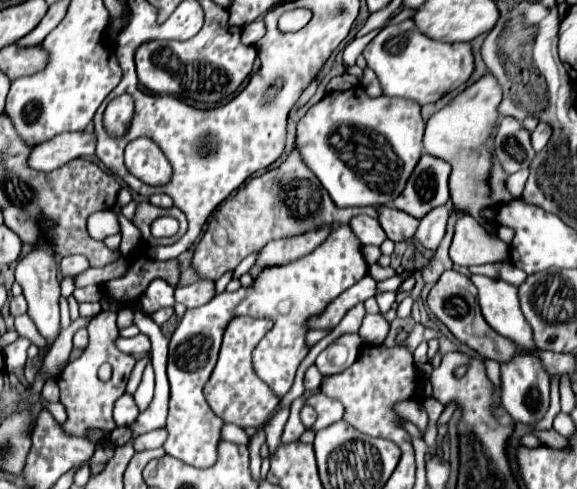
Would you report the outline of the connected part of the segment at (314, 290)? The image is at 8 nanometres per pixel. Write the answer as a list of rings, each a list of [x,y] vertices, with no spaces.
[[[341,225],[333,229],[329,237],[313,253],[289,265],[261,271],[251,287],[241,287],[235,293],[225,291],[221,295],[215,295],[209,303],[201,307],[187,309],[169,341],[167,369],[171,383],[171,399],[167,417],[169,437],[163,445],[165,453],[195,467],[209,467],[217,459],[217,443],[221,441],[219,431],[223,421],[207,405],[203,397],[203,385],[207,383],[217,363],[221,337],[235,315],[267,317],[275,321],[275,325],[281,325],[281,345],[287,345],[287,353],[265,353],[265,361],[261,361],[261,371],[255,373],[279,397],[283,397],[293,385],[299,363],[307,357],[307,331],[303,329],[303,321],[311,315],[321,313],[337,295],[347,291],[365,275],[367,263],[361,253],[361,241],[353,235],[349,225]]]

